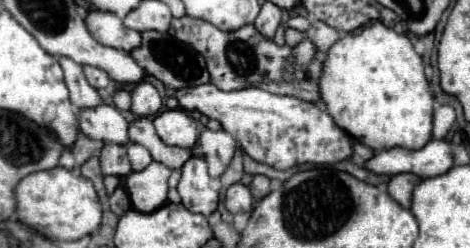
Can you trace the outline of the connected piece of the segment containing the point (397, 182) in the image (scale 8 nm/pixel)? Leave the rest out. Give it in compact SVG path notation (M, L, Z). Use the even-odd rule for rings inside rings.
M399 173L399 175L393 175L391 181L387 183L387 193L405 209L411 207L411 191L413 187L419 183L421 179L417 175L411 175L411 173Z

